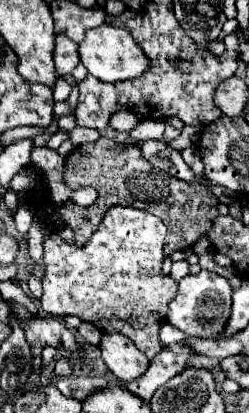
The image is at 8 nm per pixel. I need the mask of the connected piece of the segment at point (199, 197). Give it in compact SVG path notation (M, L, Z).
M99 137L99 141L95 143L75 147L75 151L65 159L65 181L67 185L71 185L71 189L81 189L87 185L95 187L99 191L99 199L91 207L79 207L73 201L67 201L61 209L55 209L49 201L47 185L39 181L31 195L35 199L31 199L29 205L33 205L33 209L43 217L45 223L49 219L55 229L61 225L71 225L79 247L83 247L91 239L109 207L123 205L149 211L165 221L169 229L169 237L165 239L165 255L185 251L187 247L193 247L211 227L211 221L217 215L219 205L219 199L203 185L185 183L171 177L169 173L159 173L139 153L137 145L119 145L109 137Z

